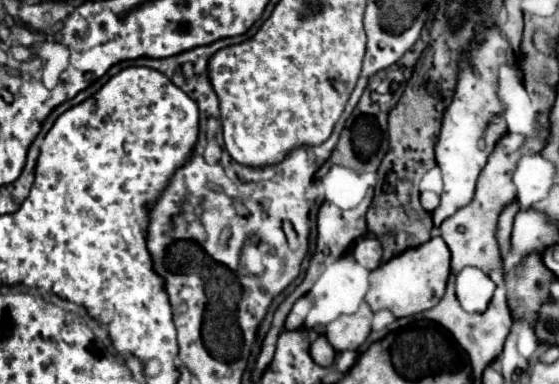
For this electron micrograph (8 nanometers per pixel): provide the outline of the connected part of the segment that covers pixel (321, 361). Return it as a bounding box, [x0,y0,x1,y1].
[311,335,335,367]

